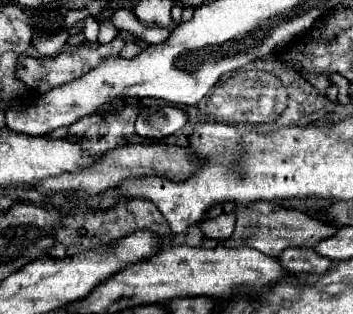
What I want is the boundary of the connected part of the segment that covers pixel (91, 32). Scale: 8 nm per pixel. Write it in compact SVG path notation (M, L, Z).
M87 17L85 21L85 27L83 27L83 35L85 35L85 39L89 41L89 43L97 43L97 21L93 19L93 17Z

